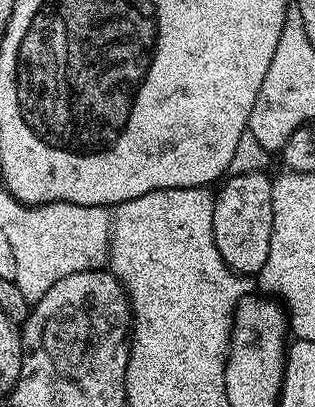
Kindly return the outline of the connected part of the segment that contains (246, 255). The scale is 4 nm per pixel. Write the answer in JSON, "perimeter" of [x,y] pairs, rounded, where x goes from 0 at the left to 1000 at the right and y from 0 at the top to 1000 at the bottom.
{"perimeter":[[[746,428],[683,469],[676,501],[676,580],[692,619],[743,671],[784,678],[822,676],[844,649],[851,592],[870,550],[863,518],[867,440],[851,428]]]}

